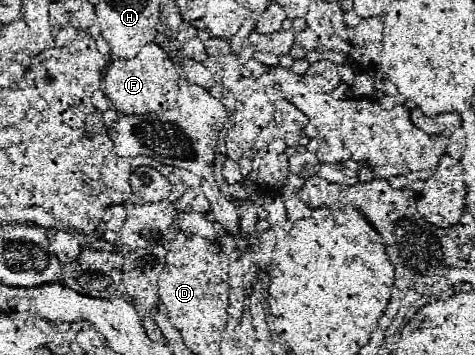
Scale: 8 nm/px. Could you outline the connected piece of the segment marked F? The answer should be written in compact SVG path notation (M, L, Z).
M151 42L147 44L147 48L143 48L143 52L139 52L131 60L115 58L109 72L105 74L103 88L111 106L121 114L161 112L161 110L169 110L175 102L177 72L169 56L157 44Z

